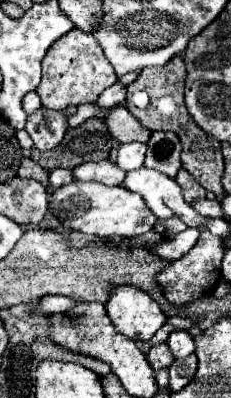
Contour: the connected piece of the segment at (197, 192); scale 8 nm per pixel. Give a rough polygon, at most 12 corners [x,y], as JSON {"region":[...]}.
{"region":[[185,169],[179,171],[187,203],[205,199],[207,191]]}

